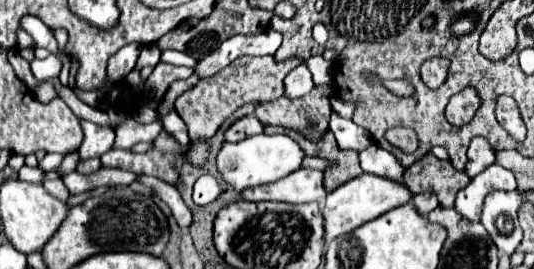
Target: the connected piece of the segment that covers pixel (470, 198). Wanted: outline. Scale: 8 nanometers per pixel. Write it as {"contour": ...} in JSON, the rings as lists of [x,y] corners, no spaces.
{"contour":[[[494,163],[486,171],[478,173],[474,179],[470,179],[470,183],[464,189],[460,189],[460,193],[456,195],[454,209],[468,221],[480,221],[482,201],[490,191],[494,191],[494,189],[512,191],[516,187],[518,187],[518,181],[516,181],[514,173],[510,169],[504,169],[498,163]]]}

